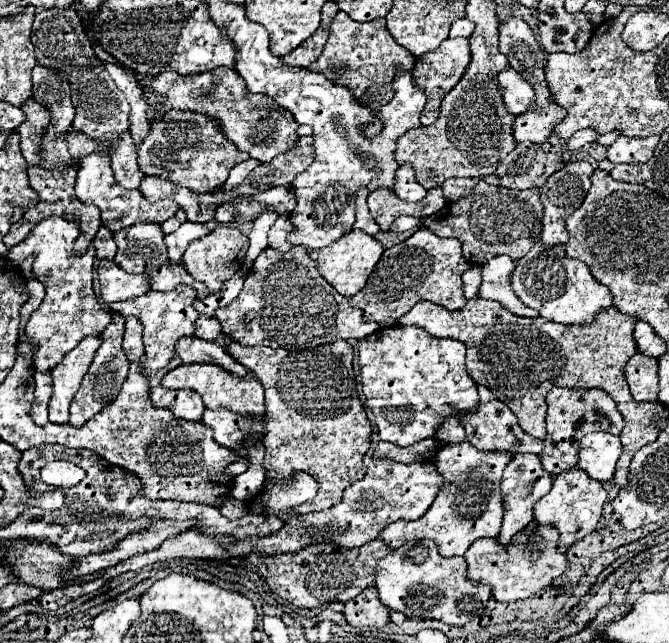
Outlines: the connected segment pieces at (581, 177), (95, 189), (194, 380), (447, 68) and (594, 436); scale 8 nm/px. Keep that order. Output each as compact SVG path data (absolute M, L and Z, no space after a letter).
M572 162L564 164L558 172L554 172L546 182L542 182L540 198L544 204L544 232L542 232L542 244L546 246L560 246L570 240L570 234L566 230L568 216L580 208L584 196L590 190L590 176L594 168L588 162Z
M94 152L86 156L78 168L78 178L76 178L76 196L82 204L94 204L102 212L102 226L106 226L110 232L118 232L122 228L134 226L138 222L154 222L162 224L168 220L178 208L172 204L172 200L160 200L156 204L144 200L138 190L124 190L116 184L110 168L110 156L108 152Z
M182 364L164 376L162 386L194 390L202 396L206 408L210 408L210 410L232 408L236 412L248 412L248 414L256 414L256 416L262 416L266 410L264 408L264 388L252 374L246 376L244 380L236 380L236 376L232 376L230 372L226 372L224 368L214 366L214 364Z
M448 38L436 50L426 52L424 56L420 56L416 60L416 66L412 70L414 84L418 88L422 88L424 94L426 94L426 98L428 98L428 102L424 106L424 112L422 112L422 118L420 118L420 122L424 126L430 126L432 122L436 122L442 98L460 82L460 78L464 76L470 60L472 60L472 54L470 54L470 40L468 38Z
M592 432L578 444L578 468L584 470L592 480L608 482L614 476L620 454L622 446L618 436Z

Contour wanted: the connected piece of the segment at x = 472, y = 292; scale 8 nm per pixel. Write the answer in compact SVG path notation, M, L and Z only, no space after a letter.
M472 266L468 272L464 272L464 296L470 300L470 298L476 298L478 296L478 288L482 284L482 270L478 266Z

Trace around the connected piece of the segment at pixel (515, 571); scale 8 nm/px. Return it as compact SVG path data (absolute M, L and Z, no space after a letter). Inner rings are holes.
M532 524L516 540L512 540L512 548L504 552L496 538L480 538L476 540L464 554L468 562L468 578L478 580L482 584L492 586L492 596L498 602L514 602L522 600L522 596L532 596L544 586L552 584L552 576L558 578L562 570L568 566L566 556L558 550L558 534L556 528L536 528ZM554 564L554 570L552 570Z

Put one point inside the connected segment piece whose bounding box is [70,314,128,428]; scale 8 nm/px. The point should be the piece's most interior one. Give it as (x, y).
(101, 385)

